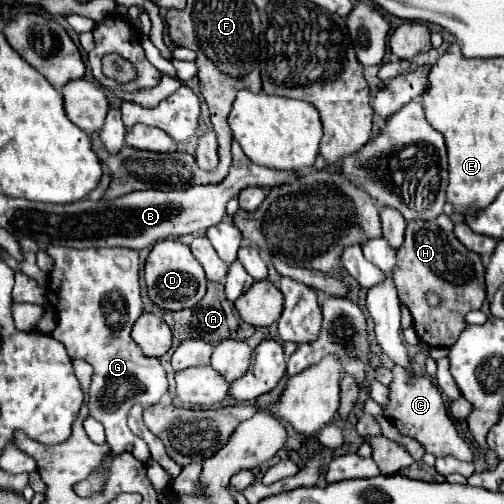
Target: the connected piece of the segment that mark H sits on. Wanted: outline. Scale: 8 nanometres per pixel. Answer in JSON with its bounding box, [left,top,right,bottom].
[393,222,485,348]

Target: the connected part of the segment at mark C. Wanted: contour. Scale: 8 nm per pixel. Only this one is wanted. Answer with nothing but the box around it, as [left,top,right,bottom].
[383,366,473,462]

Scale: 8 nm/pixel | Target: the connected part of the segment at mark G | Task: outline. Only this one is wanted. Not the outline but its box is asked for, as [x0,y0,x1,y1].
[47,246,167,462]

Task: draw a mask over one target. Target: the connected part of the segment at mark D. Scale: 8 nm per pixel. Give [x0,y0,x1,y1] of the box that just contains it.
[145,240,207,312]

